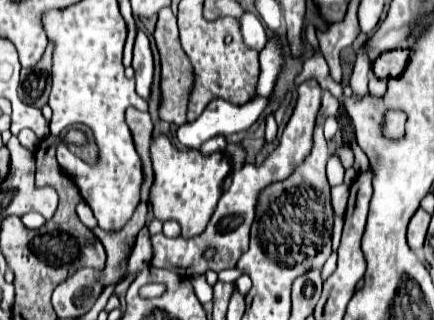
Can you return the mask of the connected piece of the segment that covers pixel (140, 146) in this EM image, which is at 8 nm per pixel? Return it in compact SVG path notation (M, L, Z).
M129 108L125 112L127 116L127 126L131 130L131 136L133 136L133 144L135 144L135 150L141 158L141 168L143 168L143 184L141 184L141 200L147 200L149 198L149 188L151 188L151 178L153 178L153 168L151 168L151 158L149 158L149 142L151 142L151 136L153 136L153 122L149 118L147 112L139 112L135 108Z

